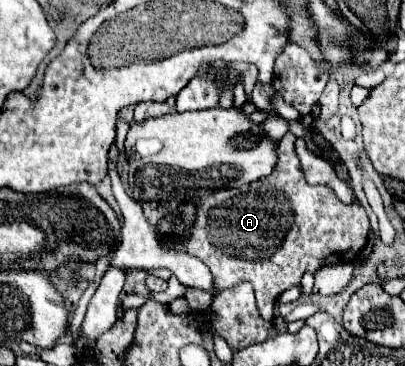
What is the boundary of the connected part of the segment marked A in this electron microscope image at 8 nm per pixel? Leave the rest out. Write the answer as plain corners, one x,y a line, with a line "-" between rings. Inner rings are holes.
286,133
278,141
276,145
278,163
268,177
262,177
252,185
244,185
240,189
222,189
206,197
196,209
196,219
190,237
184,243
186,253
190,257
200,259
210,269
216,295
236,287
242,281
252,283
256,293
256,307
264,321
270,321
274,317
272,313
274,299
292,285
298,285
306,271
314,273
324,265
356,261
362,247
366,245
370,231
368,215
362,207
342,205
340,199
334,195
334,191
330,191
328,187
306,183
300,171
298,157
294,153
294,141
296,137
292,133

